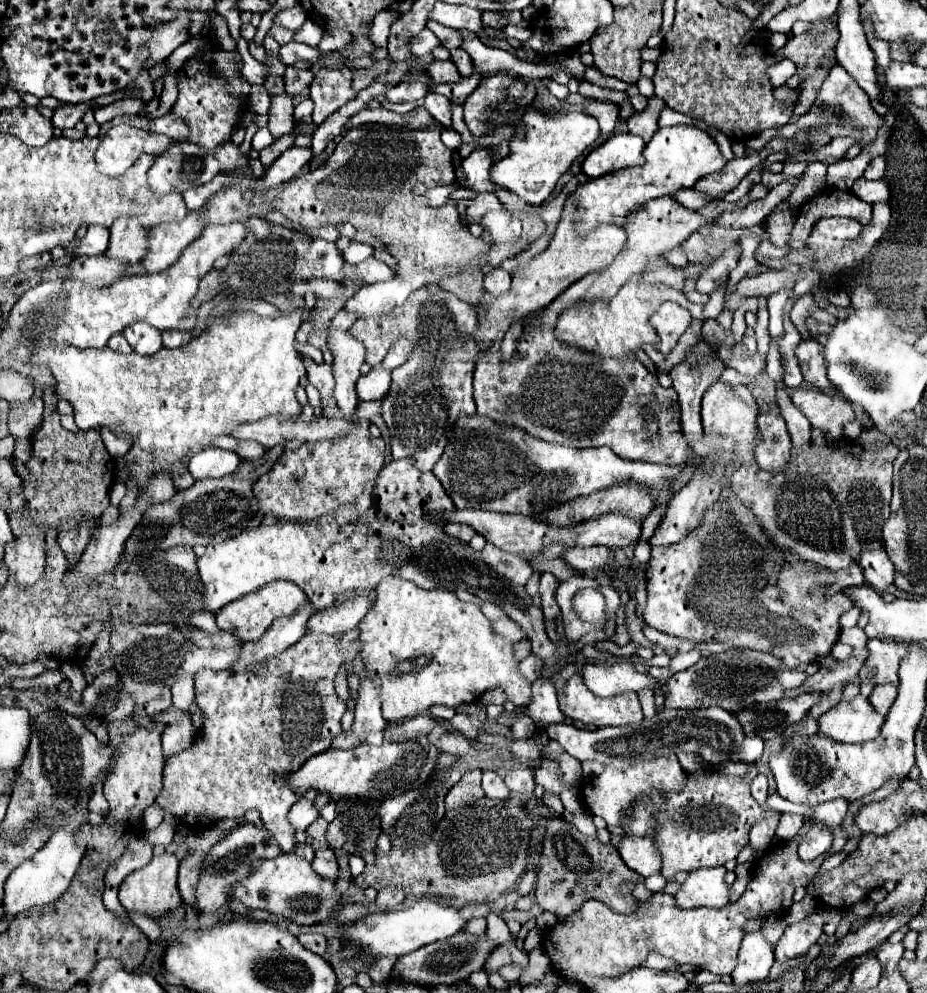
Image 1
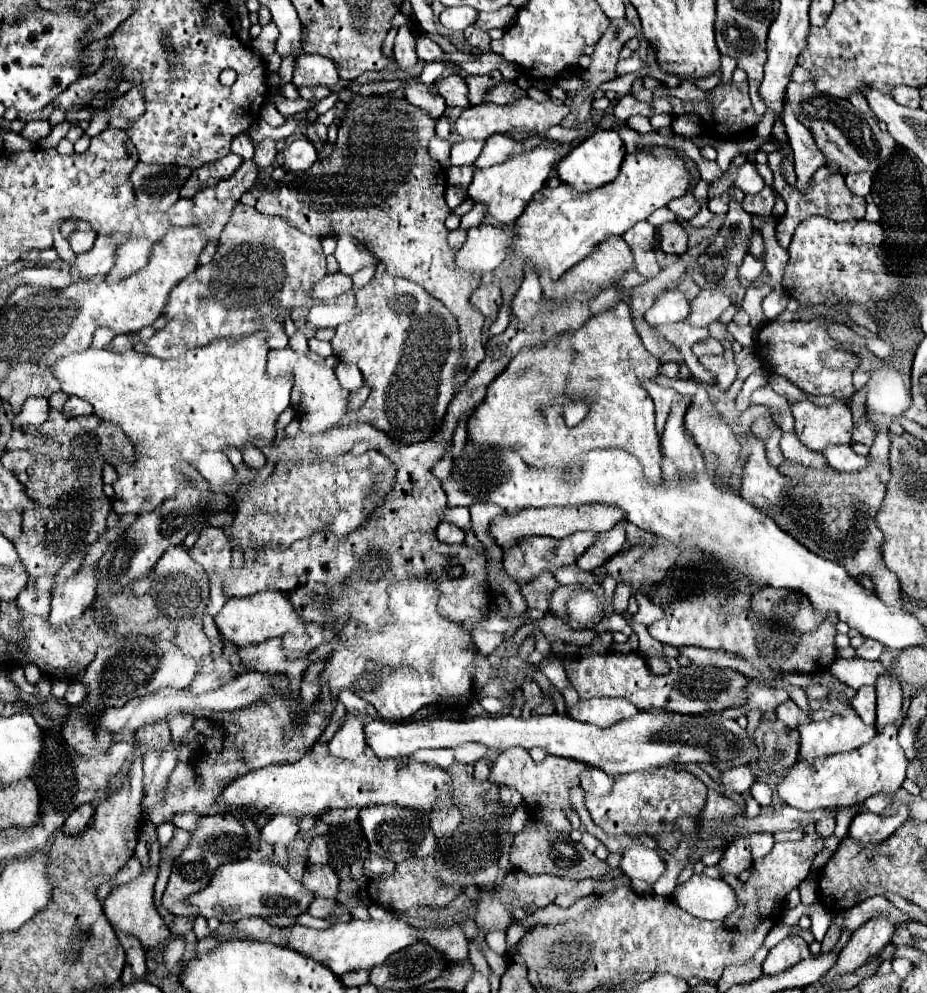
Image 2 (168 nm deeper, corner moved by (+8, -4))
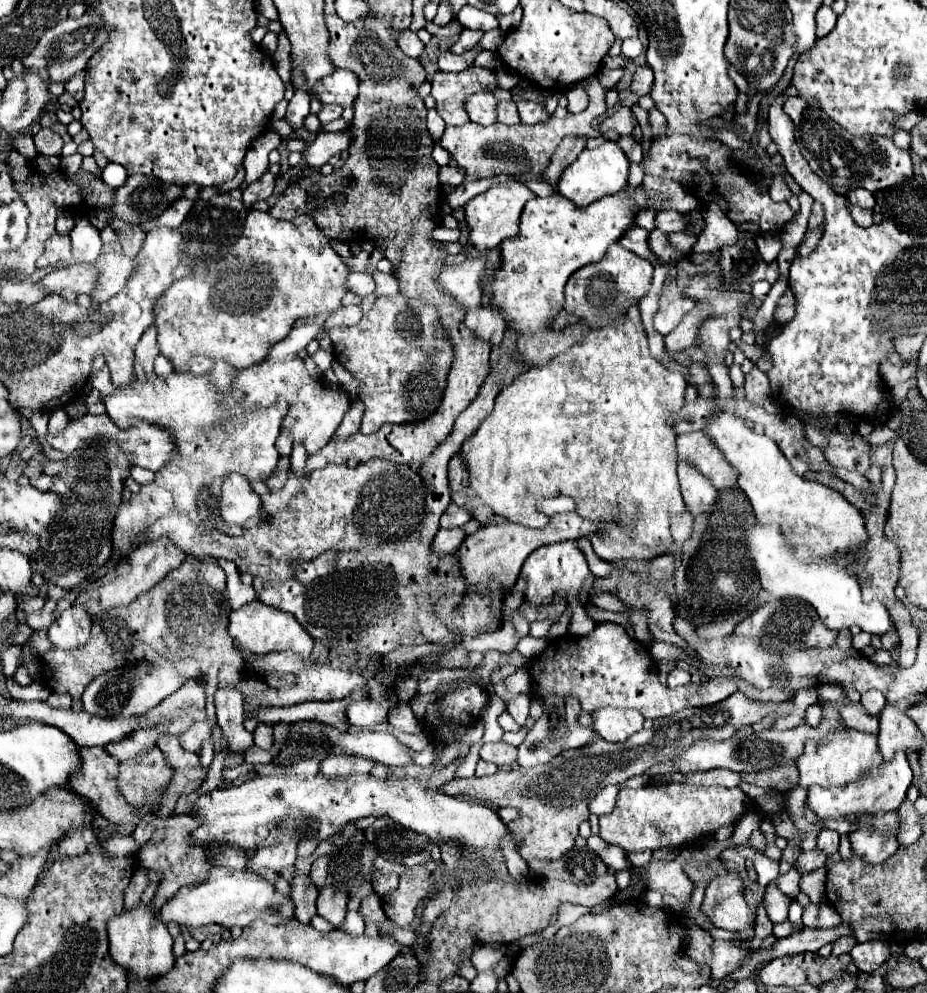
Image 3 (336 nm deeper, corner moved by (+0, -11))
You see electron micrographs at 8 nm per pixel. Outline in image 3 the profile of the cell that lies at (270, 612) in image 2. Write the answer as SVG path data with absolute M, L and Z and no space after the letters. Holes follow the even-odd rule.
M252 601L246 603L242 609L232 611L230 613L230 625L228 625L228 633L234 641L234 645L242 651L250 651L254 655L266 655L266 653L274 653L274 651L286 651L292 649L302 657L308 657L312 647L314 647L314 639L308 635L308 631L294 619L292 613L280 611L276 607L264 605L262 601Z

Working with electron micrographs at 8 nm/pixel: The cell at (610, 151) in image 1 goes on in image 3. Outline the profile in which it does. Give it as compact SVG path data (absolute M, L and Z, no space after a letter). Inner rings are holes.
M604 141L596 149L584 149L578 155L578 159L564 169L558 181L558 193L574 201L576 207L586 207L588 203L598 201L600 197L622 191L628 179L628 167L630 167L630 161L626 159L622 147L616 141Z

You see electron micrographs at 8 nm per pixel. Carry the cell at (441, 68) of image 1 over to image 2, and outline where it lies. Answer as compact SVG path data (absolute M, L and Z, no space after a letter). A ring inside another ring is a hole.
M448 76L442 82L438 82L438 92L446 100L446 106L458 106L458 108L470 106L468 86L460 76Z

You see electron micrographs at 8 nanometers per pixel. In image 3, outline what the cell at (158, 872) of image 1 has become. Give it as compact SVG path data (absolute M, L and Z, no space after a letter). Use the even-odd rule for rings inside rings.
M140 901L136 907L122 911L108 919L108 939L110 939L110 955L112 959L126 967L128 973L134 973L136 977L152 977L152 975L164 975L174 967L174 953L172 953L172 935L168 933L166 925L154 917L146 909L146 905Z

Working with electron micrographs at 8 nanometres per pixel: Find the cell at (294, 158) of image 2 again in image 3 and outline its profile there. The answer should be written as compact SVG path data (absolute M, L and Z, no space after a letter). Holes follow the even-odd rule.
M338 131L338 133L318 133L314 143L306 149L306 163L314 169L320 169L328 159L350 145L350 131Z

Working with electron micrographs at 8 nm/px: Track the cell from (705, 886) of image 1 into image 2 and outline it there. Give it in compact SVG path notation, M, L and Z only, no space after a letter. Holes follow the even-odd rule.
M694 874L688 882L674 890L674 900L680 908L696 918L724 920L736 910L736 894L722 878Z

